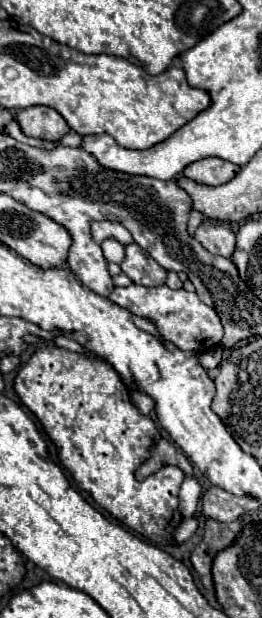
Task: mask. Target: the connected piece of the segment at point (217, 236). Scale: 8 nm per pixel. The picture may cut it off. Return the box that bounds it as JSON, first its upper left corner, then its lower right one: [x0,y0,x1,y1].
[194,220,236,260]

